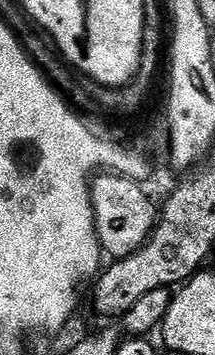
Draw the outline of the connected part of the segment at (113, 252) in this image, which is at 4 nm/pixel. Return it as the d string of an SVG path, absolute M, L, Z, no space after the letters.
M111 171L101 172L93 176L92 206L94 207L94 219L96 220L96 234L100 240L100 248L109 258L119 259L134 255L148 241L148 236L156 225L158 216L157 206L152 206L145 187L139 181L133 181Z

